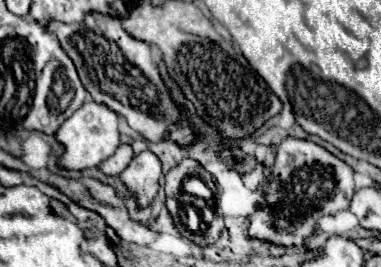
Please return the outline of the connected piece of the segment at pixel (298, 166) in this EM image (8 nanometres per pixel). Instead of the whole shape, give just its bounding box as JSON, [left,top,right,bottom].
[248,138,356,248]

